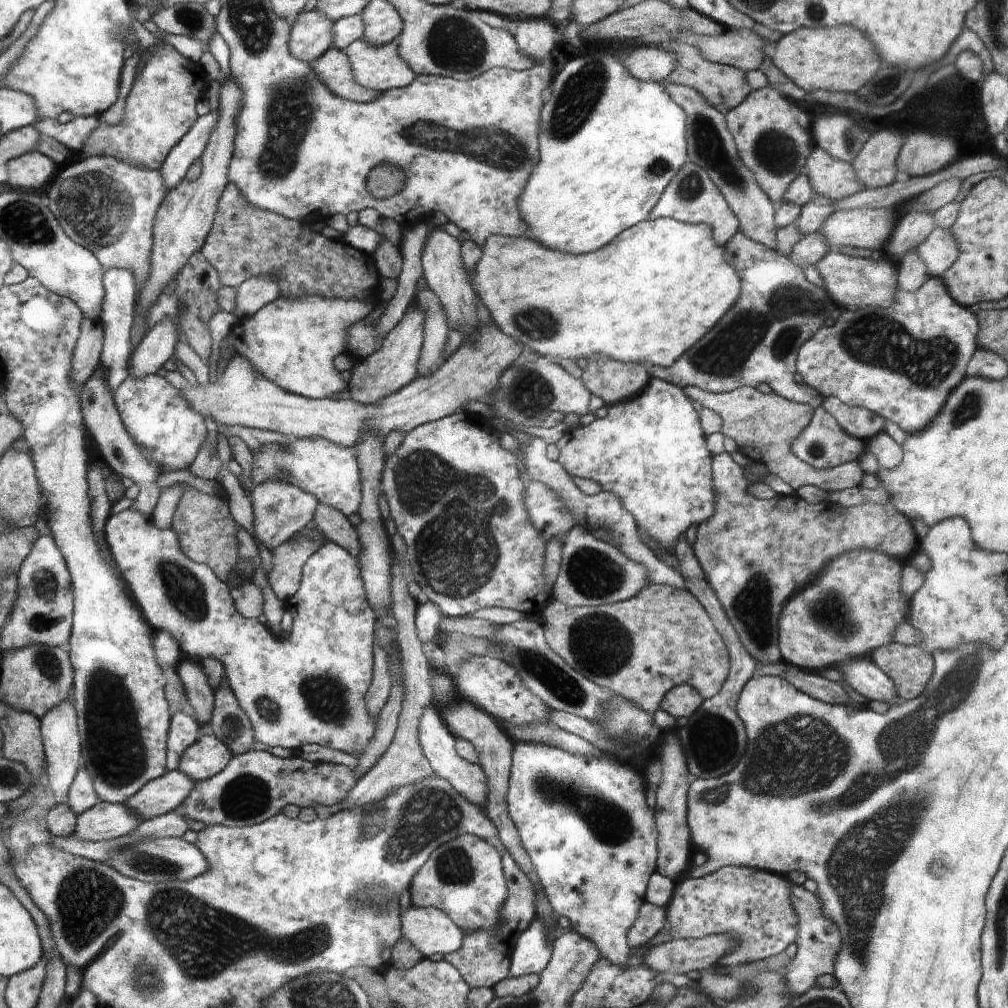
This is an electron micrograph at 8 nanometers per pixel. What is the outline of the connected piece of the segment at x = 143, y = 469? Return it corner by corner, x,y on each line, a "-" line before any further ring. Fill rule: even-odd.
103,366
96,374
83,386
81,390
83,400
83,411
93,432
95,447
99,454
106,458
109,466
116,474
123,477
130,477
140,486
140,495
134,500
132,509
143,512
147,515
154,515
159,505
164,489
158,486
160,470
156,468
152,461
148,460
137,440
127,429
122,415
115,404
114,394
111,392
107,380
104,377

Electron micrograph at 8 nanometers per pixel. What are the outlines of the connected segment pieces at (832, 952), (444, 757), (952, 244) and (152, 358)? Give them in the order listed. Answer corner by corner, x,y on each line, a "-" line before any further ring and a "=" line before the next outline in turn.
792,884
795,911
799,917
799,934
795,940
798,952
787,965
782,975
795,996
804,994
816,986
816,978
824,974
833,974
836,957
841,949
841,932
836,921
823,913
821,898
802,885
=
433,706
428,707
424,711
418,726
423,753
429,760
434,774
446,779
462,796
466,797
470,802
482,806
484,812
487,812
487,794
489,791
487,774
478,763
472,764
471,761
464,760
464,757
459,755
459,751
455,748
456,738
444,724
438,710
=
936,227
918,246
919,257
926,263
930,277
941,277
959,255
959,242
948,230
=
166,319
133,350
131,356
130,372
137,379
144,380
149,376
156,375
178,348
179,328
172,319

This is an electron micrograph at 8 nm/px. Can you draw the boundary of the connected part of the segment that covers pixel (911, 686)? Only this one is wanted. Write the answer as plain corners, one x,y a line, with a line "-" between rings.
888,643
868,657
897,686
902,700
912,700
926,688
934,672
934,659
922,647

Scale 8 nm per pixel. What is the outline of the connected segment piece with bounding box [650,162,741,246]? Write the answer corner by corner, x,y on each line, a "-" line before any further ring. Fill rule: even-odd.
692,162
686,164
683,171
680,170
679,175
671,180
671,187
666,190
663,192
663,199
659,200
659,207
651,211
652,220
671,218
683,223
709,224
715,233
715,241
722,246
740,231
739,217
735,215
711,175
700,165

